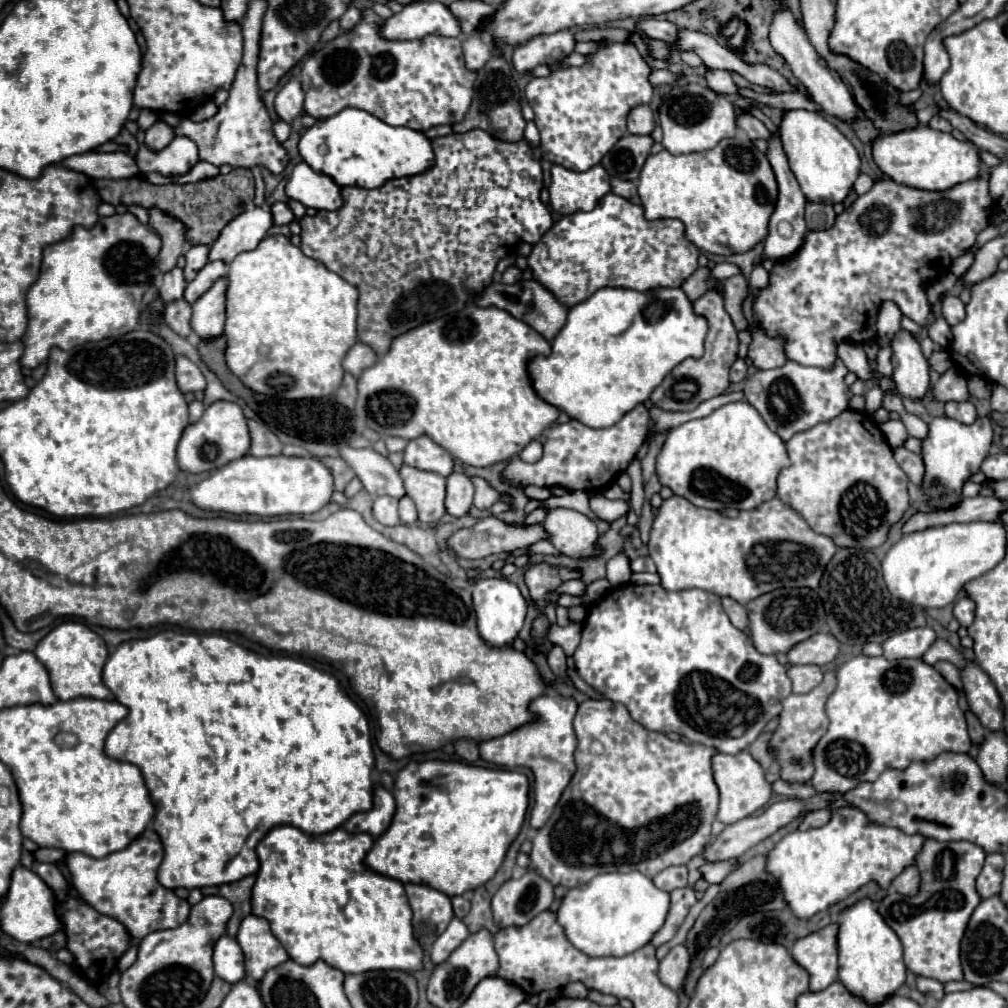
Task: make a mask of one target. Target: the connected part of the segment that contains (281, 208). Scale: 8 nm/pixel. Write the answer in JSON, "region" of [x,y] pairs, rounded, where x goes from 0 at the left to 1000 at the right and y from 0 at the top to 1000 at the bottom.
{"region":[[[273,200],[269,204],[269,212],[271,212],[271,222],[273,224],[281,224],[281,222],[287,222],[291,218],[291,210],[285,202],[281,200]]]}

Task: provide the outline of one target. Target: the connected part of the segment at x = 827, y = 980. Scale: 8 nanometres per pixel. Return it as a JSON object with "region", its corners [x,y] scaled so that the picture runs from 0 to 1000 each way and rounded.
{"region":[[[830,915],[799,929],[789,935],[785,948],[791,956],[801,960],[805,972],[803,982],[818,982],[824,974],[830,972]]]}

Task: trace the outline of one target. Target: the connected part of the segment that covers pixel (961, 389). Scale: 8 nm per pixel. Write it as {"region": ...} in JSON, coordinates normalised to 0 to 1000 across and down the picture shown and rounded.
{"region":[[[941,365],[932,377],[930,381],[924,385],[924,391],[934,397],[934,399],[941,399],[941,397],[959,397],[961,395],[961,387],[959,387],[959,377],[955,371],[951,371],[947,365]]]}

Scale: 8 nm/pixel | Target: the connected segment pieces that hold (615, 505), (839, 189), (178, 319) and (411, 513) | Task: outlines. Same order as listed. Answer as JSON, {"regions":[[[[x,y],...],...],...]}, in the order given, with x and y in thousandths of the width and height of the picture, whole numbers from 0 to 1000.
{"regions":[[[[592,492],[592,496],[588,498],[588,508],[592,510],[594,516],[600,518],[610,518],[612,514],[620,512],[624,506],[624,500],[620,496],[602,496],[598,492]]],[[[779,109],[773,123],[773,135],[783,159],[783,167],[789,173],[801,198],[820,198],[824,202],[836,200],[846,187],[854,159],[848,145],[834,133],[834,129],[814,113],[801,109]]],[[[182,296],[164,304],[162,315],[164,315],[164,321],[180,335],[189,333],[189,304]]],[[[406,492],[396,496],[396,514],[400,520],[412,520],[414,518],[414,506],[412,506],[410,496]]]]}

